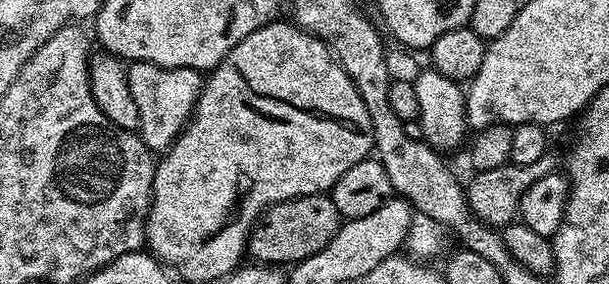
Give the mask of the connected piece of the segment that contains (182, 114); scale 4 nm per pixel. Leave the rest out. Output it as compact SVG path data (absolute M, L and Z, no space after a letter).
M150 62L128 63L129 87L131 96L135 96L135 105L139 108L141 125L139 133L147 148L154 152L164 152L169 149L185 129L185 123L193 116L197 107L197 98L201 95L203 74L200 70L191 68L167 68Z

